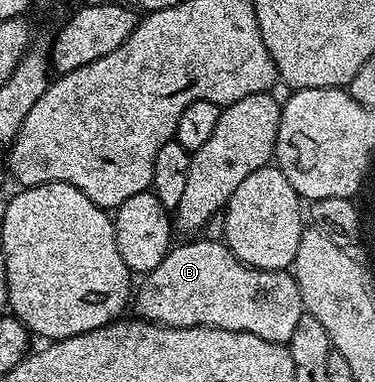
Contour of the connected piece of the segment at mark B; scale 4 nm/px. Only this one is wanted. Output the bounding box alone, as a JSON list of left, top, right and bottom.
[135,236,303,344]

